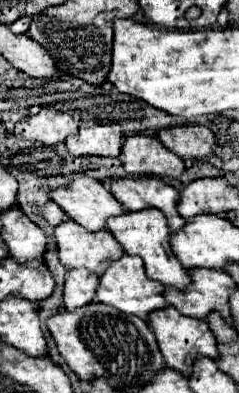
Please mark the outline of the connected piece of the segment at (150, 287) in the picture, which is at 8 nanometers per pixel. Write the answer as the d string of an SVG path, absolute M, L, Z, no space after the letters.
M122 255L120 259L116 259L116 263L110 263L108 271L104 271L104 275L100 277L96 299L120 309L122 313L132 313L140 319L148 319L152 311L166 307L166 299L162 295L162 289L158 289L162 285L156 281L142 277L144 289L136 287L136 279L130 279L130 275L134 275L130 267L134 265L144 267L142 259L134 255Z

